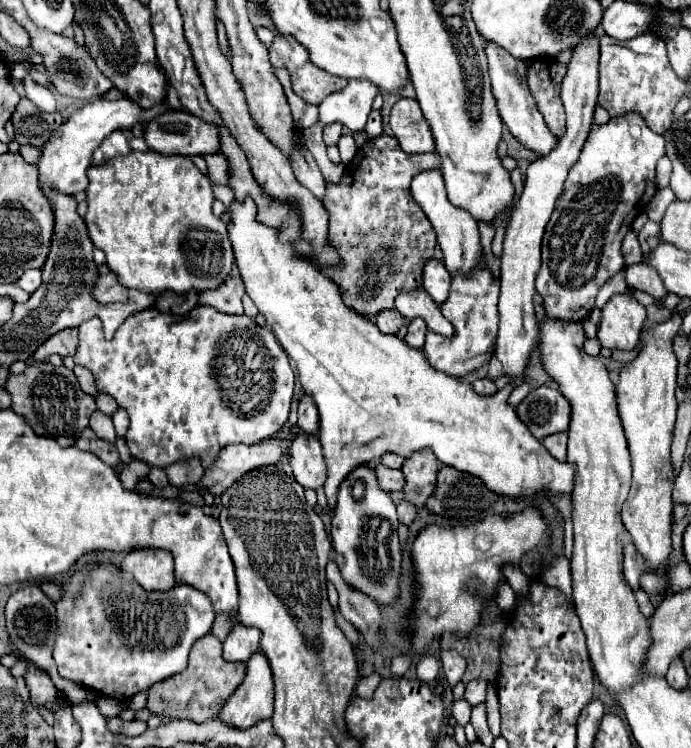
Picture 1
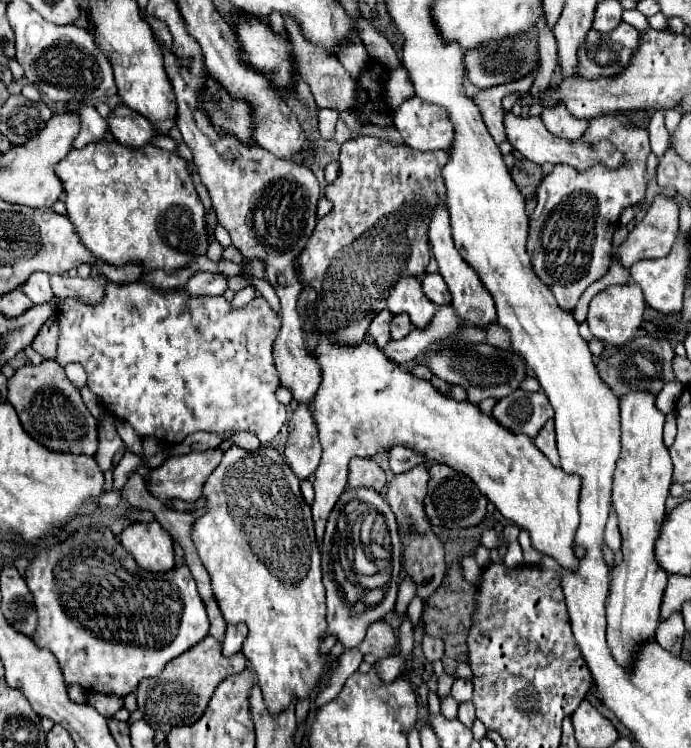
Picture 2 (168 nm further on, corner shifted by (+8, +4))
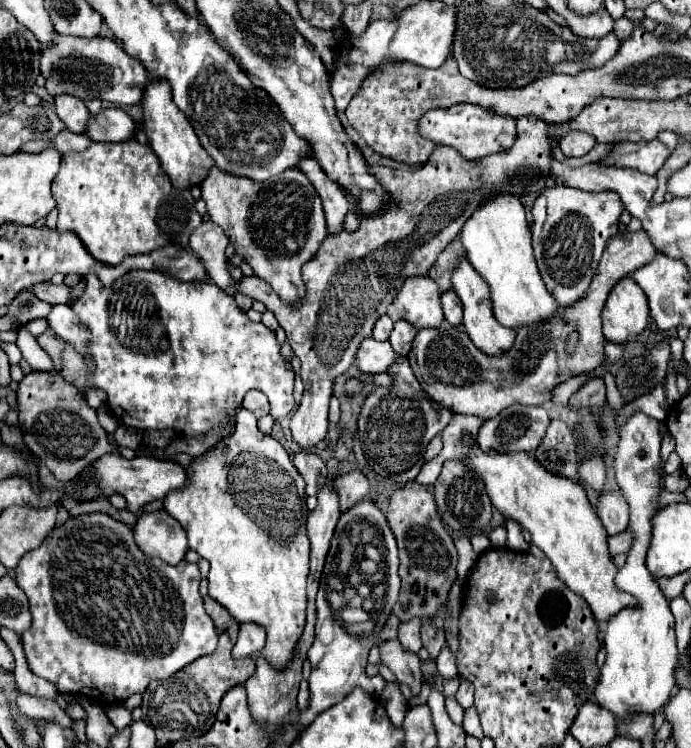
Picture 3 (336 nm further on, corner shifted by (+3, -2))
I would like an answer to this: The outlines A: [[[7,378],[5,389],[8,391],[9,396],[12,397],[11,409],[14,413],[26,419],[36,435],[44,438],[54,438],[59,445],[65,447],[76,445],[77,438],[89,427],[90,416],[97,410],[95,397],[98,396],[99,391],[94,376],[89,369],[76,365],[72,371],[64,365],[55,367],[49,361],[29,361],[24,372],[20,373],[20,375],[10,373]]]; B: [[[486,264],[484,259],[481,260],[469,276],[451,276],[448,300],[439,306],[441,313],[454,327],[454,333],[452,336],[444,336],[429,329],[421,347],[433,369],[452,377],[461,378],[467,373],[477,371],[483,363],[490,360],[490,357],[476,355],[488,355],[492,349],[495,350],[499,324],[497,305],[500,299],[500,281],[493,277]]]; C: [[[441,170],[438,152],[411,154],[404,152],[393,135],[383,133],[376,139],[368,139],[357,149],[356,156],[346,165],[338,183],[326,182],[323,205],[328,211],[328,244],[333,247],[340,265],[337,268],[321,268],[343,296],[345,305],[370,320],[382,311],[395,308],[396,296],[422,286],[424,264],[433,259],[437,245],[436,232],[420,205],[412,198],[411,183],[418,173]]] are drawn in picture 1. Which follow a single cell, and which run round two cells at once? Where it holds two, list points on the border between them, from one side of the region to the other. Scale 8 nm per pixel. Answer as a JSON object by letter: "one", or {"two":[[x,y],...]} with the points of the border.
{"A":{"two":[[73,371],[79,386],[94,397]]},"B":"one","C":"one"}

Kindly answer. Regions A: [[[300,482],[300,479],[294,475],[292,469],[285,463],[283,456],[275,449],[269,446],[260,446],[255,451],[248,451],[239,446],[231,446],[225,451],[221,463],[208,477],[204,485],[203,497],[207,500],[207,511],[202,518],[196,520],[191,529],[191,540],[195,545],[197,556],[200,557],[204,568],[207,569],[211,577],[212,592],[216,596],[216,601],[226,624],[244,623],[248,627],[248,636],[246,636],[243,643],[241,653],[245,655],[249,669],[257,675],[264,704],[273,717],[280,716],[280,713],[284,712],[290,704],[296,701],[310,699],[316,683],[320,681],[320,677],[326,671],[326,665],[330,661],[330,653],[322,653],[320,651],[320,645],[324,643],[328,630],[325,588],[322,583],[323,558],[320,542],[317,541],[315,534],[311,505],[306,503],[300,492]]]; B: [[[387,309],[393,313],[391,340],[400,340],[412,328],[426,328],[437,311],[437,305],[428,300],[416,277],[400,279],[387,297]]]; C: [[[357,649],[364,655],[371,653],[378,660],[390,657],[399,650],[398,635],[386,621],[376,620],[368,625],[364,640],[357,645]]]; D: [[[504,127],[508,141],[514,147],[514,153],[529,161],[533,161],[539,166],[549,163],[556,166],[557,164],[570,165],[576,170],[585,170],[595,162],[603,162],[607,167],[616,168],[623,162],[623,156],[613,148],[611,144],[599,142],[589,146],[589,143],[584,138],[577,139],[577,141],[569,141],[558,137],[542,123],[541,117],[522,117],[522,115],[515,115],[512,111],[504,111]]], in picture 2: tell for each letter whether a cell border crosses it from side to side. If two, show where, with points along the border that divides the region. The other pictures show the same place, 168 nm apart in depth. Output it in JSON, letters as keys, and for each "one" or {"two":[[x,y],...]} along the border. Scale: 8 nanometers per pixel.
{"A":"one","B":{"two":[[393,315],[404,312],[409,317],[413,327]]},"C":"one","D":"one"}

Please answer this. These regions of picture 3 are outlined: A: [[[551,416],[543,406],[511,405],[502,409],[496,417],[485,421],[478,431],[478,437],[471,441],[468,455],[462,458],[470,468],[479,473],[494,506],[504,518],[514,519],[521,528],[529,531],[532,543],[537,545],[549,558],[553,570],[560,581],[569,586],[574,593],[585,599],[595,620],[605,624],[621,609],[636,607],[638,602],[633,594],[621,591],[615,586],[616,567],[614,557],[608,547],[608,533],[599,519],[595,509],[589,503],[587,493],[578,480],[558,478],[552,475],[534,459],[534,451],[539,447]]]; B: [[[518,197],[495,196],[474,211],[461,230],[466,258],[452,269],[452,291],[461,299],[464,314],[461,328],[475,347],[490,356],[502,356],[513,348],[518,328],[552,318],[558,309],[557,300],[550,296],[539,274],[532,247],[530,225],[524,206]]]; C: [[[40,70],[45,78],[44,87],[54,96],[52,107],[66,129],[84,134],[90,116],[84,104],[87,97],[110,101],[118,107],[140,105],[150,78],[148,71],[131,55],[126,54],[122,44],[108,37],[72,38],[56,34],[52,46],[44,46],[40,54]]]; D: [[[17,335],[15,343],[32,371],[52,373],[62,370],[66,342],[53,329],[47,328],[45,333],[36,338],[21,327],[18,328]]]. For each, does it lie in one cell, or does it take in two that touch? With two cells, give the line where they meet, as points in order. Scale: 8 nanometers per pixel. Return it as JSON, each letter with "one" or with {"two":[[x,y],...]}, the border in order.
{"A":{"two":[[475,441],[484,451],[496,453],[521,451],[533,456]]},"B":{"two":[[466,257],[468,262],[488,285],[494,316],[503,324],[516,329]]},"C":{"two":[[54,96],[67,93],[83,100]]},"D":{"two":[[37,338],[36,342],[50,357],[54,371]]}}

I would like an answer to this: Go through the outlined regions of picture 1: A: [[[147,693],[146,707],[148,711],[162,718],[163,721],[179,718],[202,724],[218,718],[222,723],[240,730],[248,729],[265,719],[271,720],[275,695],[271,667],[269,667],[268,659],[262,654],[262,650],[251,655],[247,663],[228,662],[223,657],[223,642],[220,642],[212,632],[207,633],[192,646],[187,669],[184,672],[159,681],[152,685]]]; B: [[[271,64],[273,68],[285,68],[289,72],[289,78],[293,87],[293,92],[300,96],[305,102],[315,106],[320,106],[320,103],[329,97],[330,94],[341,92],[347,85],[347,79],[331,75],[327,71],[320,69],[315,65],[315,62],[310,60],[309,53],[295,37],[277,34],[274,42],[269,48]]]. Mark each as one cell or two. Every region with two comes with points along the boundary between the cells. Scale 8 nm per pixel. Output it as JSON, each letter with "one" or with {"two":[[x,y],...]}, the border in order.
{"A":{"two":[[247,663],[241,683],[222,704],[217,713],[218,717]]},"B":"one"}

